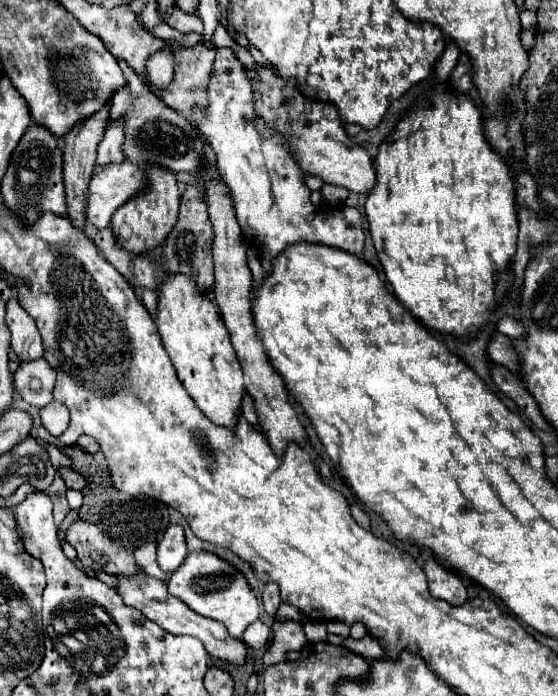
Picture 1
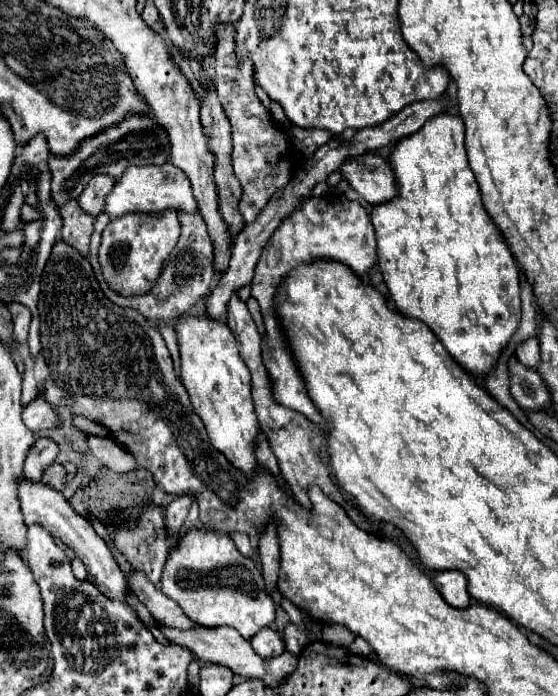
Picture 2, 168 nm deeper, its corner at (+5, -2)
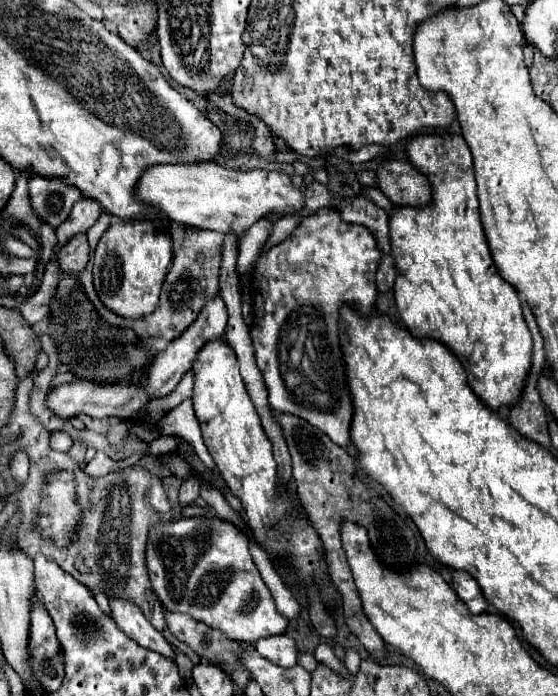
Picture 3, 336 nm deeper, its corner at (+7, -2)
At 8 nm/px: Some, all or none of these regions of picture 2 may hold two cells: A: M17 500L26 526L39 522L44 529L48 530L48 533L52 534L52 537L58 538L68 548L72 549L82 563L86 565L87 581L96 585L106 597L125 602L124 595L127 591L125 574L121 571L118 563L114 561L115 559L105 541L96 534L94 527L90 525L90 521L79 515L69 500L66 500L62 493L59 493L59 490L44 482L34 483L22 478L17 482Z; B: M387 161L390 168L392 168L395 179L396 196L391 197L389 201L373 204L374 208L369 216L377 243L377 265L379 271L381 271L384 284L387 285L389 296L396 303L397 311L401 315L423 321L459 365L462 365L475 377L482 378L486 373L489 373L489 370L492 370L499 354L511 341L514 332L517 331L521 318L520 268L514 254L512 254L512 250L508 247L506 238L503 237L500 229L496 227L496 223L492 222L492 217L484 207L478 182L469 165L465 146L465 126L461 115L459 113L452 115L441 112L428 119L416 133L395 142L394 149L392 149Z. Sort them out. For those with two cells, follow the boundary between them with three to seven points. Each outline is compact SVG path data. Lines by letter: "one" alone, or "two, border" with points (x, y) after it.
A: one
B: one

